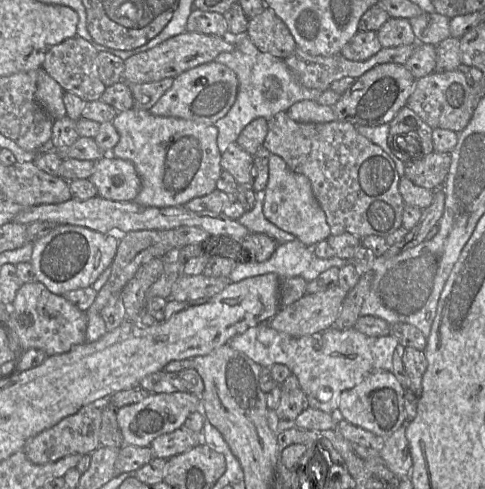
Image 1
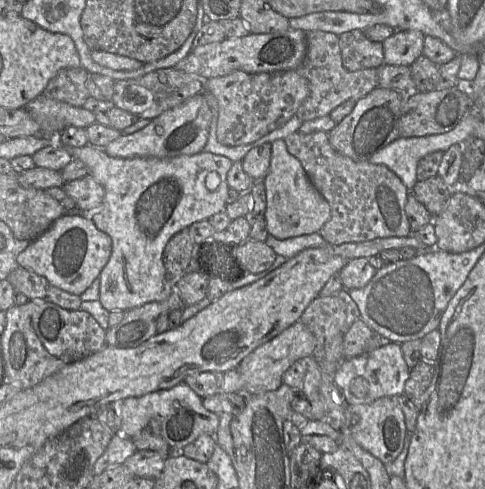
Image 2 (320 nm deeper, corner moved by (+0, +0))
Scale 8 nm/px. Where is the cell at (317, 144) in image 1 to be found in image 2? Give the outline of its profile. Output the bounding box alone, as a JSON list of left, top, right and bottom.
[284,131,412,245]

